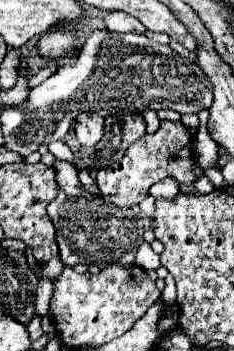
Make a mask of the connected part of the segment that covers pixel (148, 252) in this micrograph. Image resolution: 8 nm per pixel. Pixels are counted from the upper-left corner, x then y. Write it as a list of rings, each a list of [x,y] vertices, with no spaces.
[[[141,243],[141,247],[137,249],[137,257],[135,257],[135,265],[143,267],[145,271],[155,271],[161,267],[159,255],[151,249],[149,243]]]

